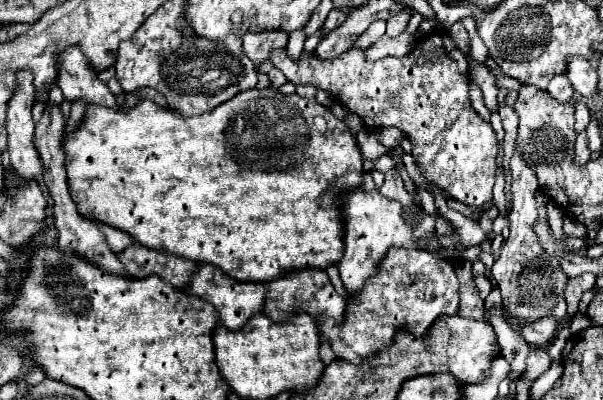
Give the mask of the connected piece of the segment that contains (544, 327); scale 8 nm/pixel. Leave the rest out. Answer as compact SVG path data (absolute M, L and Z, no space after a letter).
M545 316L545 318L537 320L537 322L531 322L531 324L525 324L525 326L519 328L519 334L531 346L541 346L541 348L549 346L555 332L557 332L557 322L551 316Z

